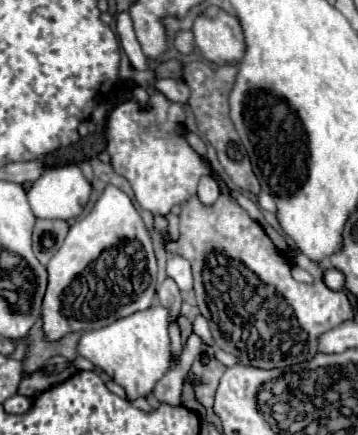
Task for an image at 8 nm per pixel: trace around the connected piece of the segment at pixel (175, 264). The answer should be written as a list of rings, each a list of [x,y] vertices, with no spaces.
[[[172,256],[166,262],[166,274],[178,284],[180,290],[192,290],[192,270],[188,260],[182,256]]]

